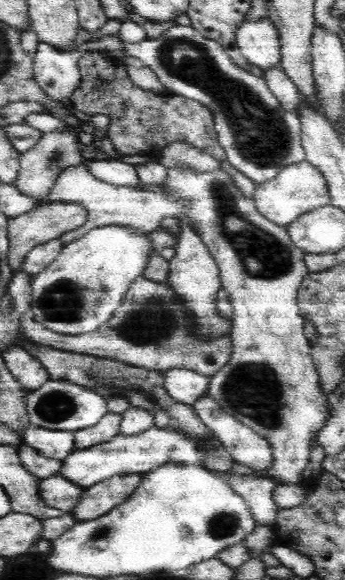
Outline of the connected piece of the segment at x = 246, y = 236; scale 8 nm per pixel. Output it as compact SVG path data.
M81 162L62 168L45 203L79 203L88 211L85 224L59 236L63 246L79 240L90 230L99 227L129 227L129 230L149 234L161 227L161 220L165 216L177 220L182 218L192 226L217 263L222 287L229 293L234 308L227 342L233 352L229 362L219 372L210 376L208 395L219 403L221 409L268 440L272 446L273 464L269 470L255 471L242 467L238 468L239 473L276 478L280 481L278 484L299 483L302 481L301 473L309 464L309 458L314 456L314 453L311 453L313 440L329 418L328 394L319 387L317 367L311 356L313 345L303 333L304 318L296 303L300 284L310 271L304 261L305 252L292 243L285 225L275 224L257 211L254 201L241 193L231 175L223 171L223 168L198 172L193 168L175 164L172 168L166 168L166 181L162 186L163 194L148 191L139 193L134 188L124 188L99 180L88 171L87 164Z

